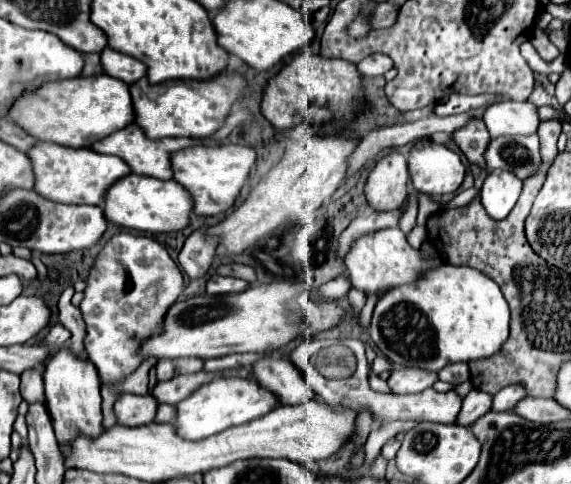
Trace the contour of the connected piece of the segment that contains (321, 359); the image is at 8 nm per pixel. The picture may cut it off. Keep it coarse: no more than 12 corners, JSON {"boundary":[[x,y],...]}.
{"boundary":[[311,339],[291,353],[335,411],[457,423],[461,397],[373,391],[359,339]]}

